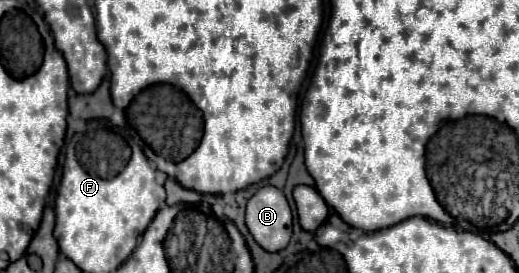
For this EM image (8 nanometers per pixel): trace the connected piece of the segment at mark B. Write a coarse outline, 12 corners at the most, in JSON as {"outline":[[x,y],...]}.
{"outline":[[267,185],[247,201],[245,223],[259,247],[283,251],[293,217]]}

